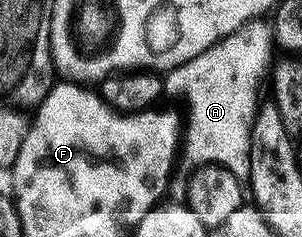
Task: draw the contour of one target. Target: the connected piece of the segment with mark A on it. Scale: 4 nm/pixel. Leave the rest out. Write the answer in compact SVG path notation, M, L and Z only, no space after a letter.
M261 18L249 21L164 77L164 91L185 96L189 107L185 120L183 116L183 154L185 150L190 166L216 162L240 178L248 177L249 144L253 141L253 120L259 107L257 95L265 71L271 68L273 48L275 52L275 32L265 22Z

